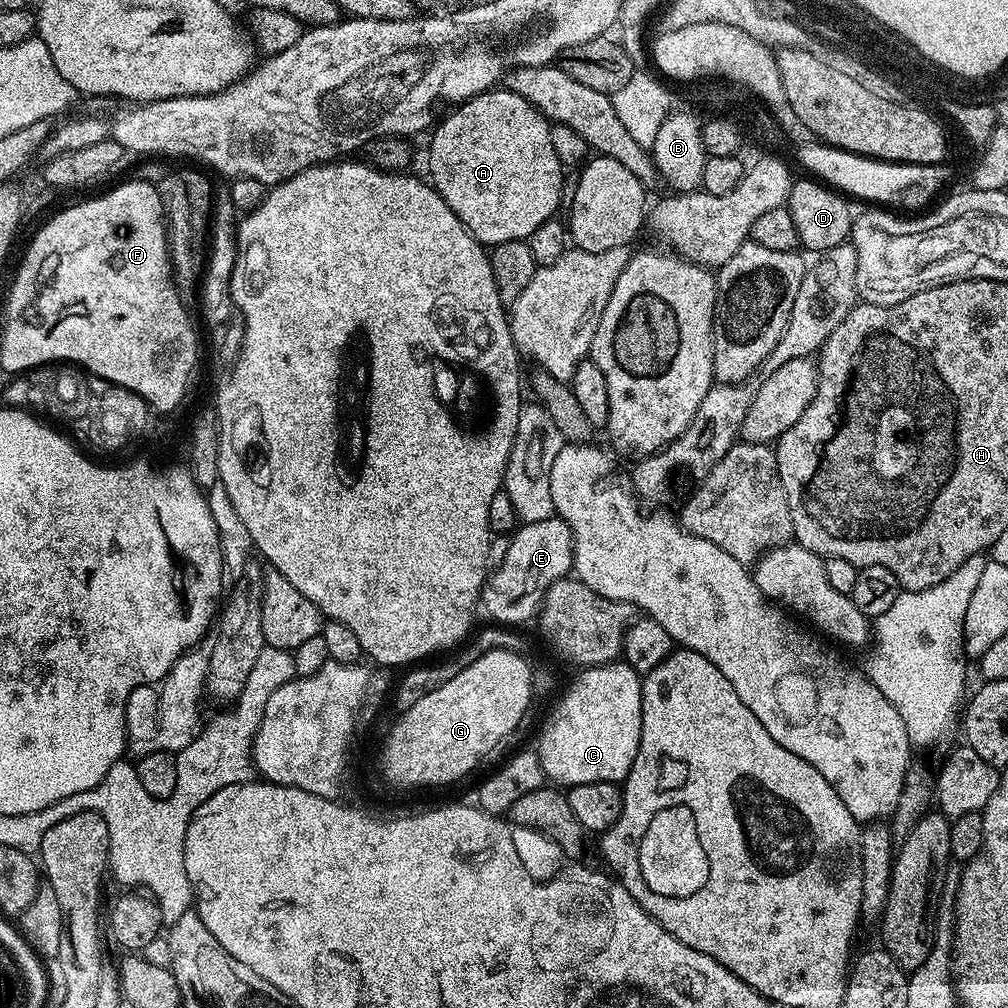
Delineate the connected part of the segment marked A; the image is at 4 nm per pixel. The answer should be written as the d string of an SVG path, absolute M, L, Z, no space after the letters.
M504 86L472 96L468 100L455 105L451 111L452 113L441 124L439 121L430 132L432 141L428 144L429 174L427 173L427 175L430 177L432 187L444 199L446 206L450 206L450 210L454 210L454 214L458 214L458 218L464 223L466 230L470 230L470 234L478 243L485 246L495 246L511 240L527 240L530 234L534 234L534 230L538 230L538 226L542 226L542 222L553 219L557 215L559 195L562 194L566 169L563 164L558 162L558 158L552 149L550 143L550 121L534 106L530 106L530 102L526 102L526 98L522 98L517 92L508 91L507 87Z

